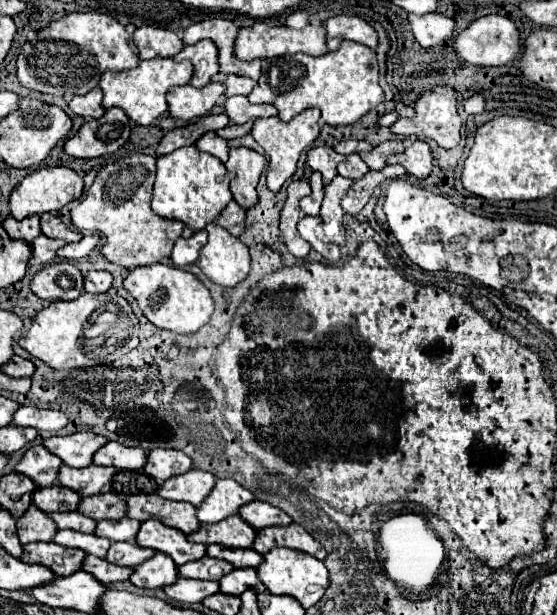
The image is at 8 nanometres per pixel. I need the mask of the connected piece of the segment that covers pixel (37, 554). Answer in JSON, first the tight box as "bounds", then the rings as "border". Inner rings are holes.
{"bounds":[22,542,84,576],"border":[[[32,542],[24,546],[22,560],[30,564],[44,564],[58,576],[70,576],[82,570],[84,550],[66,548],[54,542]]]}

